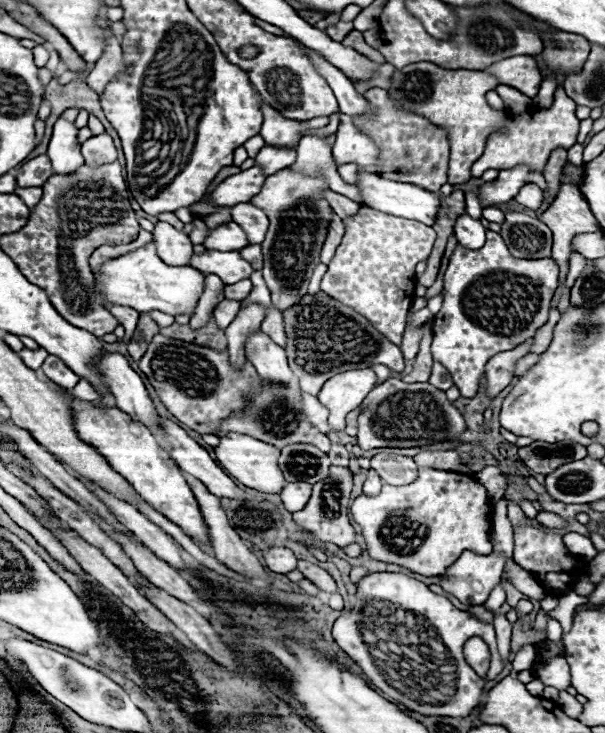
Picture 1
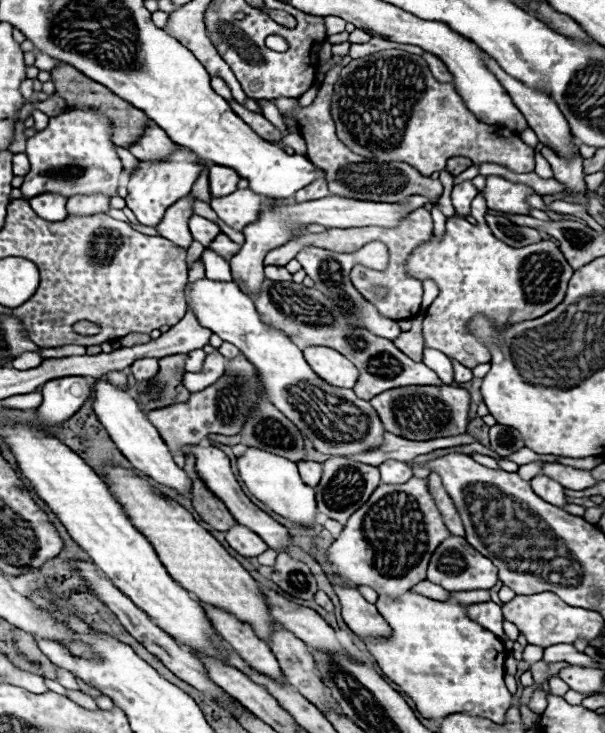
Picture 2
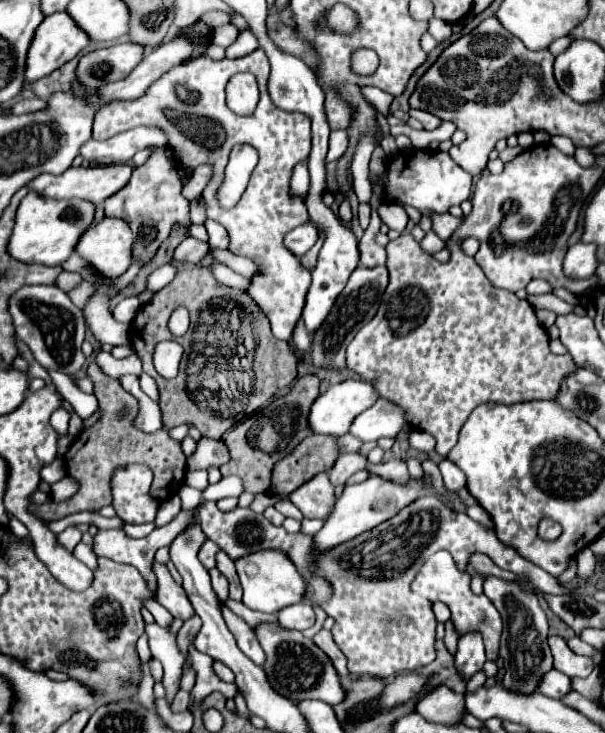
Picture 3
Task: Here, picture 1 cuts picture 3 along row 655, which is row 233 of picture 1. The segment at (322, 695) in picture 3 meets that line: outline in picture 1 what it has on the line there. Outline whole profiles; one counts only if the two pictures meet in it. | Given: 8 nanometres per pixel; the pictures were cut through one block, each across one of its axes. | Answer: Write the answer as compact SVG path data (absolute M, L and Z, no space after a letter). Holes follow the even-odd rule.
M280 170L266 178L260 192L252 196L252 206L260 206L268 214L270 226L262 242L264 280L272 292L274 306L284 312L294 306L306 292L314 266L320 262L320 250L326 240L332 208L322 200L320 192L328 186L320 178L308 178L290 170Z

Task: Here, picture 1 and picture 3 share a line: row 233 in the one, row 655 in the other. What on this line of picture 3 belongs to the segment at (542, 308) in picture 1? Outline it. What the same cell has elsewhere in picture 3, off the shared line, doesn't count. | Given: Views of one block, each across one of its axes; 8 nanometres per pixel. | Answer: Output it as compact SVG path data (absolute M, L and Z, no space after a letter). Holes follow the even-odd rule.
M440 550L436 554L432 554L432 558L428 558L428 562L420 568L418 576L412 582L412 590L432 602L440 600L444 602L450 612L452 612L452 622L456 626L456 630L460 634L476 630L482 634L484 638L484 646L486 646L486 656L490 660L496 660L498 656L498 640L500 640L500 632L502 632L502 618L498 614L498 610L492 606L492 602L482 594L476 596L470 590L470 574L468 572L458 572L454 566L452 556L446 550Z

